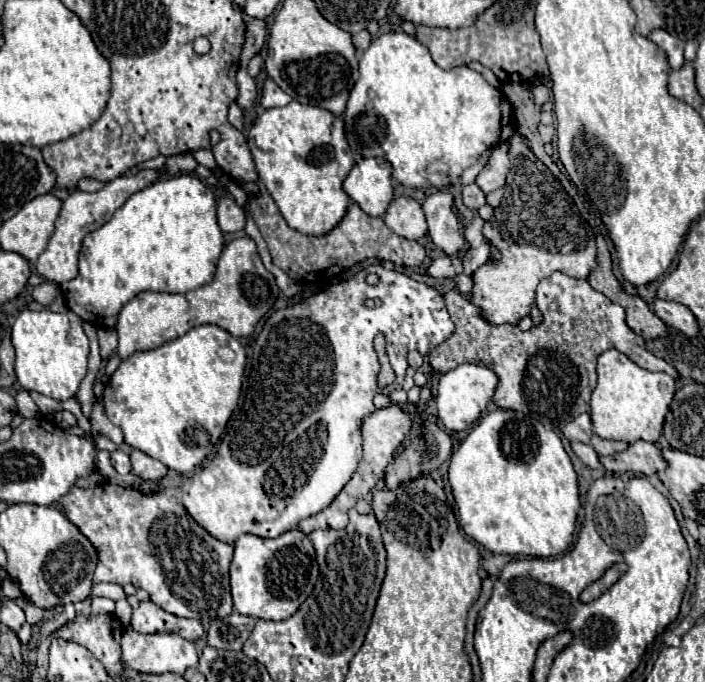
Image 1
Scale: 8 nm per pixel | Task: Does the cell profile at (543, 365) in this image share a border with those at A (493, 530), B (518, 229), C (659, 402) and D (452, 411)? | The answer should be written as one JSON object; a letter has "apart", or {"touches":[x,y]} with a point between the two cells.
{"A":{"touches":[530,416]},"B":{"touches":[485,318]},"C":{"touches":[628,358]},"D":{"touches":[478,364]}}

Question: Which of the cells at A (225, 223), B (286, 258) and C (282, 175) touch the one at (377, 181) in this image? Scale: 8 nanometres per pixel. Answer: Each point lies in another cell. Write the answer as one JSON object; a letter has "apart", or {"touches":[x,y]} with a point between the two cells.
{"A":"apart","B":{"touches":[364,211]},"C":{"touches":[345,178]}}

